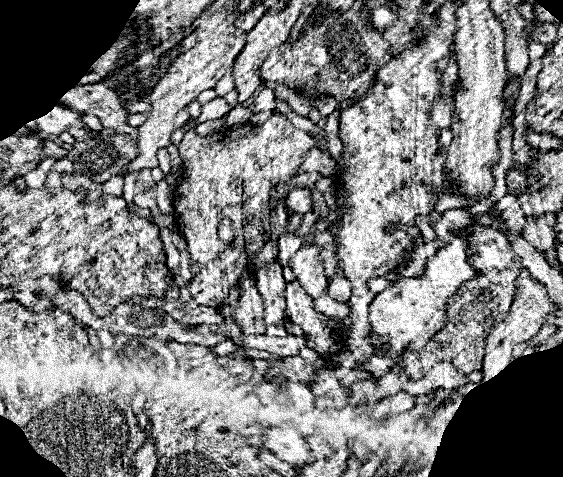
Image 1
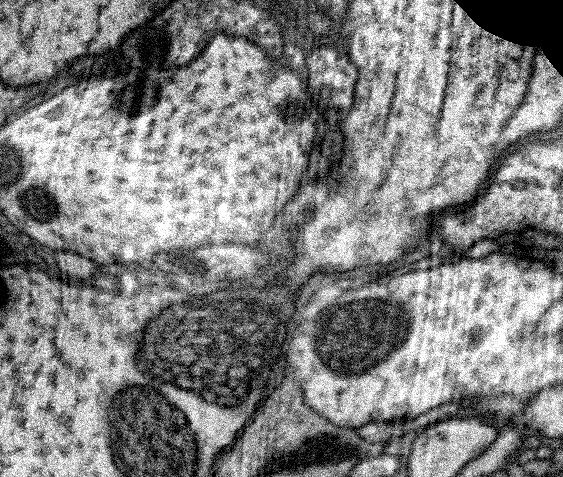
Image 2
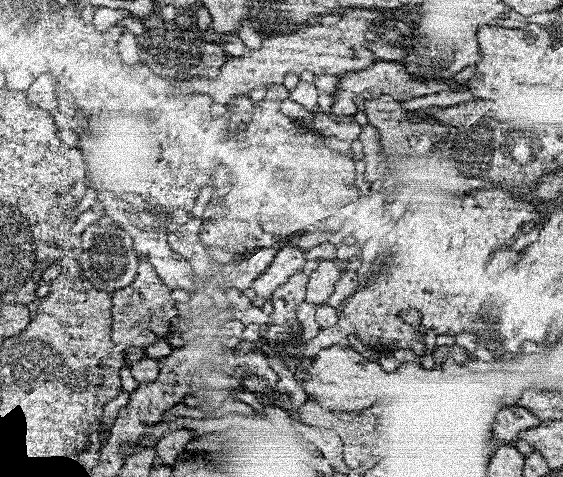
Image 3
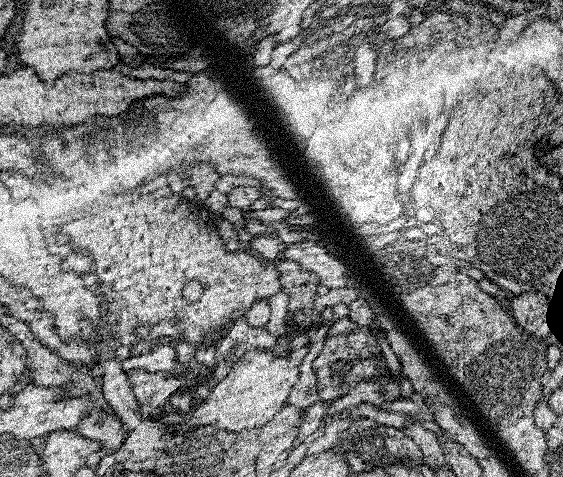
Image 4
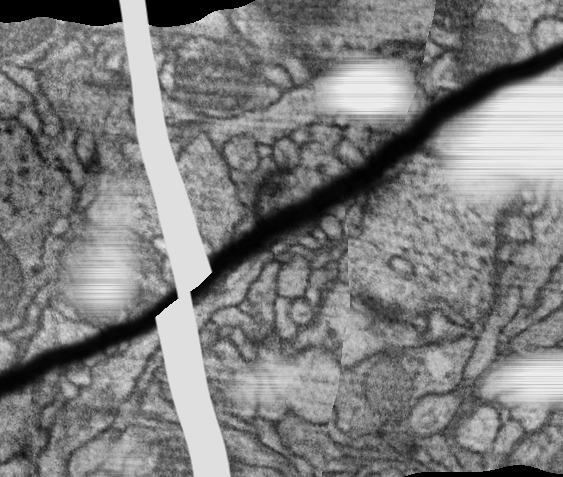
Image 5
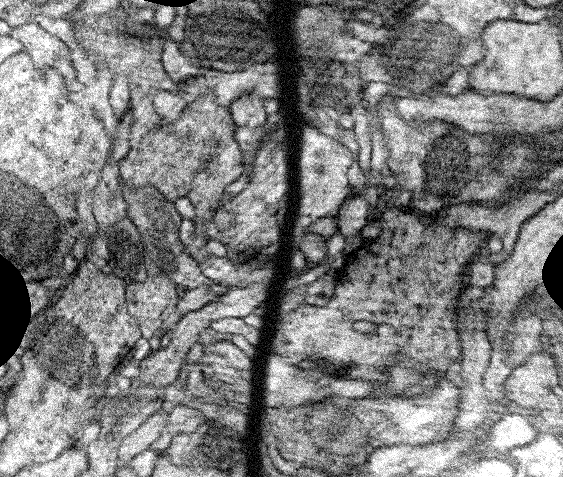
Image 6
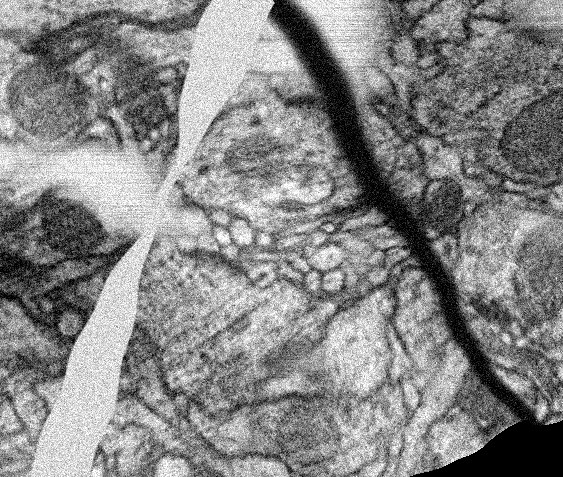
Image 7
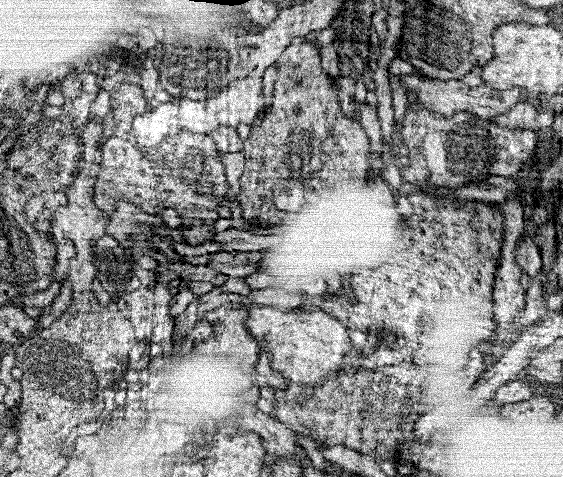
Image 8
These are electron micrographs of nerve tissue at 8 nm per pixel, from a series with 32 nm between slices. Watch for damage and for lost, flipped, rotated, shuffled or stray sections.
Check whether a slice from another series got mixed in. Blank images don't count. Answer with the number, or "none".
2

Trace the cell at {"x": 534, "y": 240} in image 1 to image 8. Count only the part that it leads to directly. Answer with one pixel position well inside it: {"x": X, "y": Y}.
{"x": 514, "y": 392}

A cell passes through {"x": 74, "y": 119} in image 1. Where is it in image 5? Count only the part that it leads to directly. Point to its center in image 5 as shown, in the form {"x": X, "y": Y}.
{"x": 210, "y": 20}

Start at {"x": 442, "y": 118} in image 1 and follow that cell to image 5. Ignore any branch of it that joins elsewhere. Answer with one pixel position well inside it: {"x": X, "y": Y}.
{"x": 519, "y": 227}

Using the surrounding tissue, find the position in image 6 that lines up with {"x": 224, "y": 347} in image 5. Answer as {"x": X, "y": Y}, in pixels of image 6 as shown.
{"x": 227, "y": 349}

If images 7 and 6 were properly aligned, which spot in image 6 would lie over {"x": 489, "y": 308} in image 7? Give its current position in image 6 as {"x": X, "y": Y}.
{"x": 124, "y": 358}

